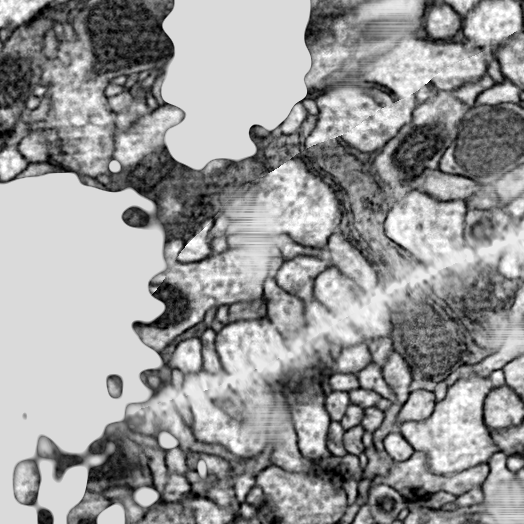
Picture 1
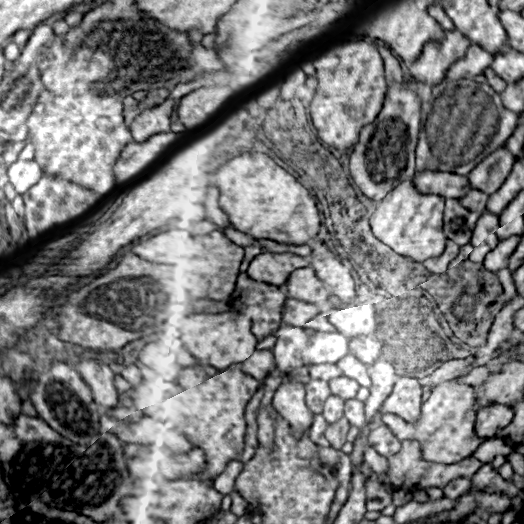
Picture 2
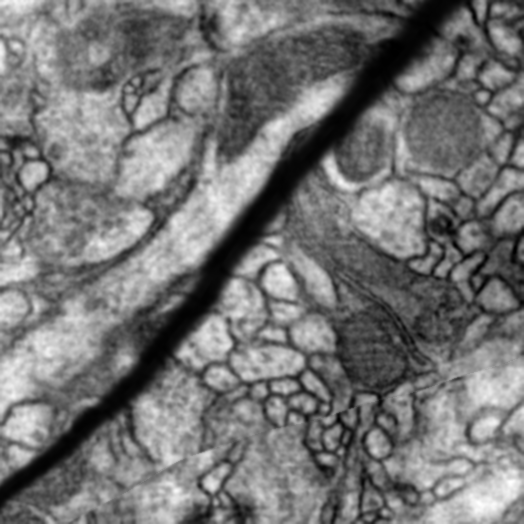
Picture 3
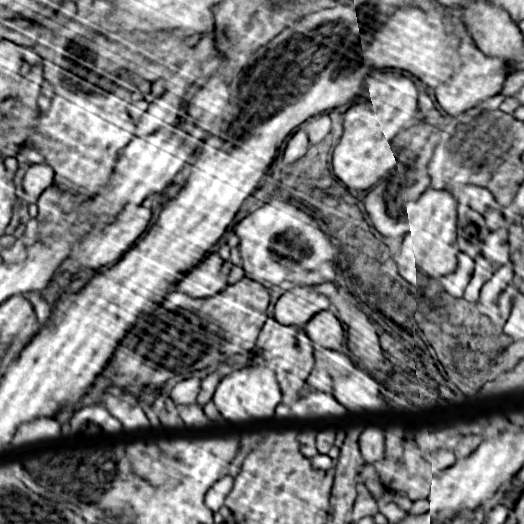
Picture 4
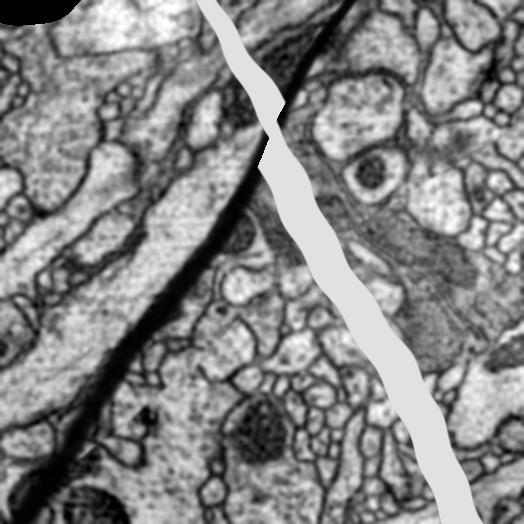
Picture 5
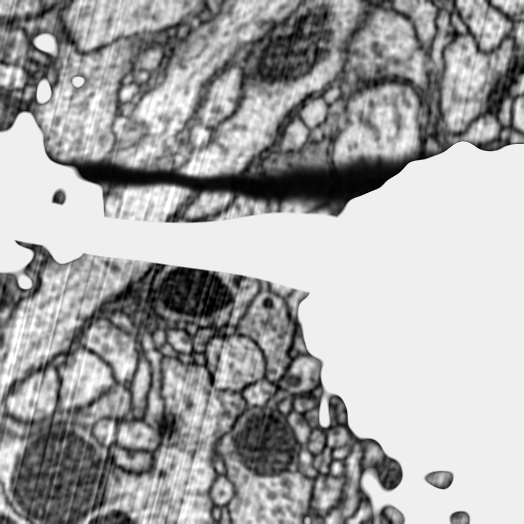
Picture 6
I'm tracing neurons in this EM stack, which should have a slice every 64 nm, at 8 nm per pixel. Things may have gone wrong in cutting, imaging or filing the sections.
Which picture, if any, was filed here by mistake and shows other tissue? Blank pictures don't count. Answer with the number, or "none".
none

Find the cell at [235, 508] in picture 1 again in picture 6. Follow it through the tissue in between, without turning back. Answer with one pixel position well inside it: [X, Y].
[140, 462]

